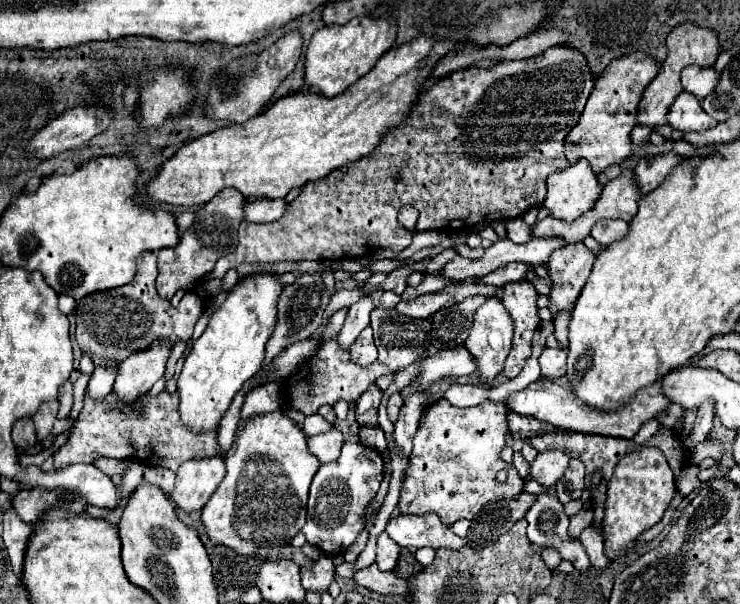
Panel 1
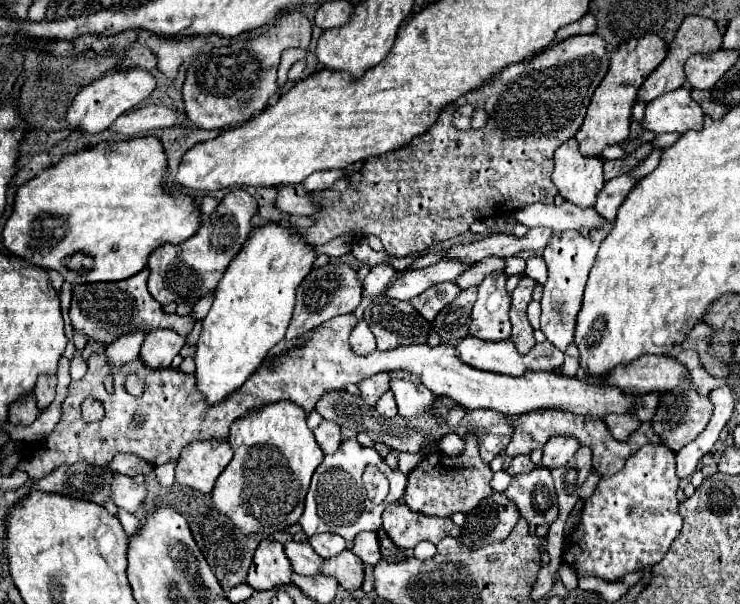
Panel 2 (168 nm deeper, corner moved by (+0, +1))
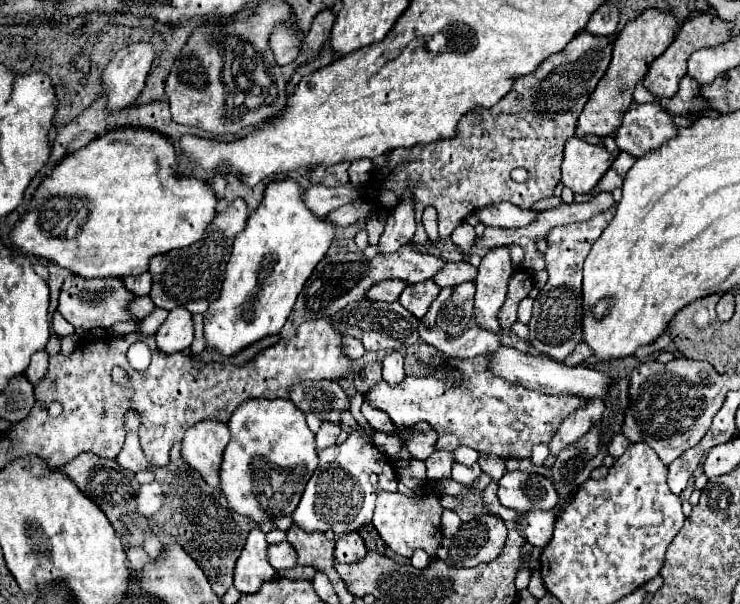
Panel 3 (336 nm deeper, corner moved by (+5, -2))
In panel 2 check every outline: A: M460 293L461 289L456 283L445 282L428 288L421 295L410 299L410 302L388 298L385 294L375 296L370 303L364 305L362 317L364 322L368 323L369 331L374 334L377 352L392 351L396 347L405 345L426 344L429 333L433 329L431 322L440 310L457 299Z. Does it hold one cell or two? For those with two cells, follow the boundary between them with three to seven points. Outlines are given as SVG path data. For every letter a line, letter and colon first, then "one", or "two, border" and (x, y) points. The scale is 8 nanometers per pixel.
A: two, border (410, 302), (414, 309), (430, 322)

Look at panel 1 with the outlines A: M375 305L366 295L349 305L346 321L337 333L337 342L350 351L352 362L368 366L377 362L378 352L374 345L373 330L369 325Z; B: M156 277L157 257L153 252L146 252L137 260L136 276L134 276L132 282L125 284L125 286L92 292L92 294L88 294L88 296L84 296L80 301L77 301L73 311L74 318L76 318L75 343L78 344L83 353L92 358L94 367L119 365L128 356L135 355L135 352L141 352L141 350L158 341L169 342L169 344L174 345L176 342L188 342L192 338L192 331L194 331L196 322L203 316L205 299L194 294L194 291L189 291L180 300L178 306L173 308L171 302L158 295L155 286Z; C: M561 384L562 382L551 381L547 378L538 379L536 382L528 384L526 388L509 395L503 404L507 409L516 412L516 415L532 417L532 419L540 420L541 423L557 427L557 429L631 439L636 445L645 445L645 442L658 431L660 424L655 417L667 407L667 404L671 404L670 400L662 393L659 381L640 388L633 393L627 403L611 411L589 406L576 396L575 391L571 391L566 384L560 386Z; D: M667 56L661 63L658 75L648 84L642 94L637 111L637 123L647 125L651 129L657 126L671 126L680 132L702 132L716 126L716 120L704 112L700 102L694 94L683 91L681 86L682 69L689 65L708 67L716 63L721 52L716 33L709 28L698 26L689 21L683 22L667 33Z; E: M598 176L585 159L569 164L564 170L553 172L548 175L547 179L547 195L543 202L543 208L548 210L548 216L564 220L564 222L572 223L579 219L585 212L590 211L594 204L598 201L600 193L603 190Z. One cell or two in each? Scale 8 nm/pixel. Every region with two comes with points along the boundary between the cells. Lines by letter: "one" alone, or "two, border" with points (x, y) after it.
A: two, border (368, 324), (355, 338), (349, 349)
B: one
C: two, border (654, 419), (645, 421), (630, 438)
D: two, border (683, 91), (667, 108), (665, 117), (667, 123)
E: one

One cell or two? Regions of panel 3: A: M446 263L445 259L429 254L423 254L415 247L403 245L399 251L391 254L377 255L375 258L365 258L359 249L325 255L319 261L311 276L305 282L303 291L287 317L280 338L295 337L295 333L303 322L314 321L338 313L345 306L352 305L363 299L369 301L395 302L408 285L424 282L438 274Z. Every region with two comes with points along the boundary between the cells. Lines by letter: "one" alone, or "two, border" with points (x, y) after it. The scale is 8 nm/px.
A: two, border (407, 285), (401, 279), (396, 278), (377, 281), (364, 293), (365, 298)

